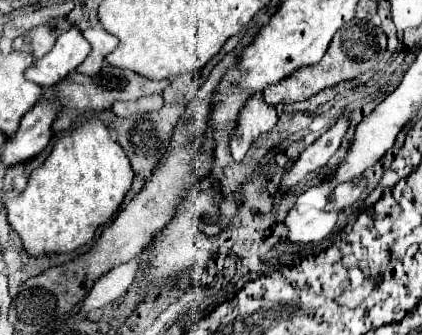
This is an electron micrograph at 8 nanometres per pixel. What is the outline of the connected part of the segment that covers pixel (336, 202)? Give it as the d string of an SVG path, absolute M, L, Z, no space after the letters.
M361 183L359 187L345 187L345 185L337 187L337 191L333 191L333 207L337 207L337 209L351 207L359 199L363 187L365 187L365 183Z

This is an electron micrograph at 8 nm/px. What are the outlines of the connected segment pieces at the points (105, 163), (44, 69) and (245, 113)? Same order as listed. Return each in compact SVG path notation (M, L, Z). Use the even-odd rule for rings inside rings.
M99 119L85 121L75 131L71 131L71 135L61 137L53 145L53 151L45 159L45 163L29 175L27 189L19 197L5 201L9 225L21 237L25 251L33 257L47 253L71 253L89 243L97 227L105 225L113 217L113 213L123 203L123 197L131 187L131 181L133 181L133 169L129 165L123 147L109 137L109 129L103 125L103 121Z
M71 27L69 31L57 37L53 49L45 57L37 59L29 67L29 71L25 71L25 79L41 87L57 85L69 71L73 71L77 65L83 63L89 51L91 47L81 35L81 31Z
M259 95L249 99L249 103L245 103L245 107L241 109L241 123L237 125L237 131L233 135L233 143L231 143L233 159L237 163L243 161L251 143L261 133L271 131L275 123L277 123L277 113L273 107L269 107Z

